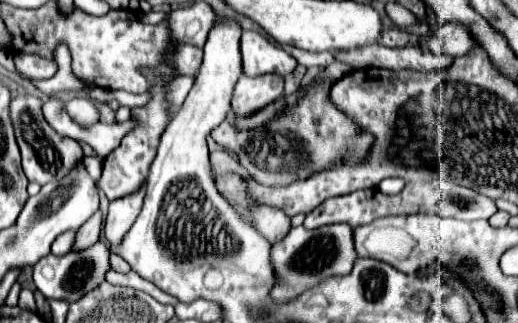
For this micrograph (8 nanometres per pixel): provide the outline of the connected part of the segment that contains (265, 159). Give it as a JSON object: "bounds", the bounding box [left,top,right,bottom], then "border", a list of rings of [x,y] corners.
{"bounds":[210,84,374,184],"border":[[[328,84],[314,88],[306,94],[304,100],[300,100],[296,108],[286,110],[268,126],[236,132],[230,120],[224,120],[220,126],[216,126],[216,130],[210,132],[210,136],[220,146],[238,154],[240,164],[262,184],[288,184],[296,178],[308,178],[316,170],[324,170],[342,158],[358,162],[368,154],[374,138],[352,126],[352,122],[330,104],[328,92]]]}

